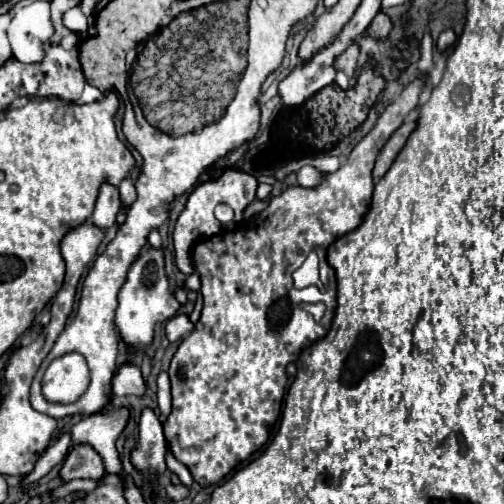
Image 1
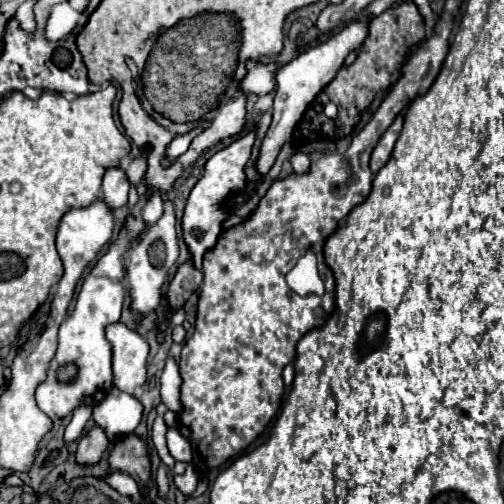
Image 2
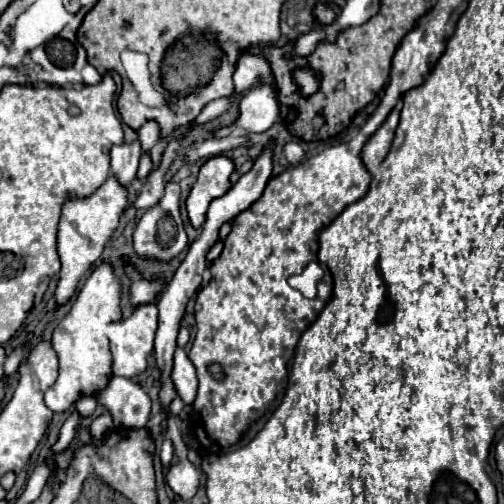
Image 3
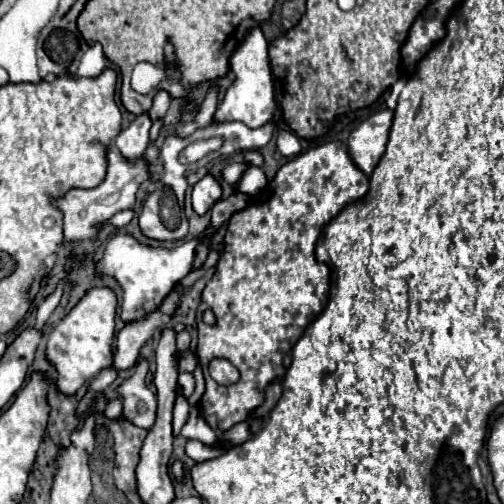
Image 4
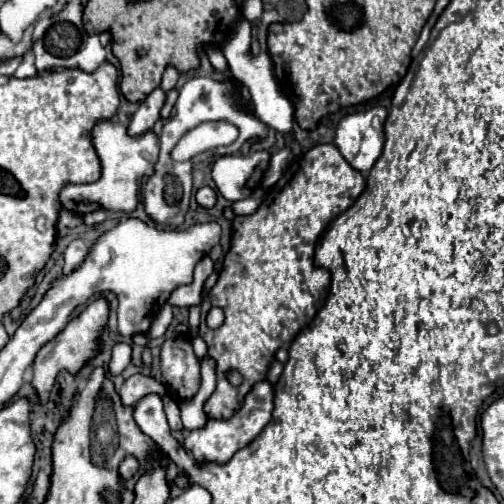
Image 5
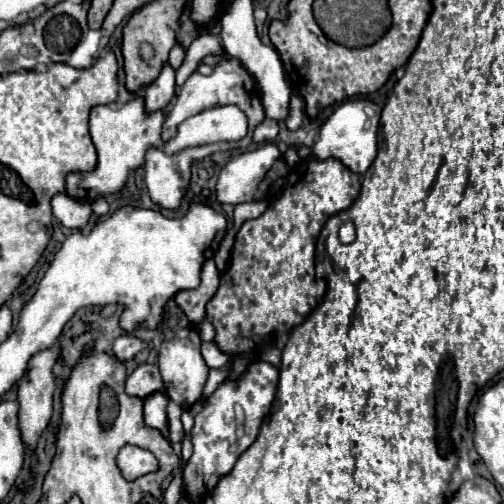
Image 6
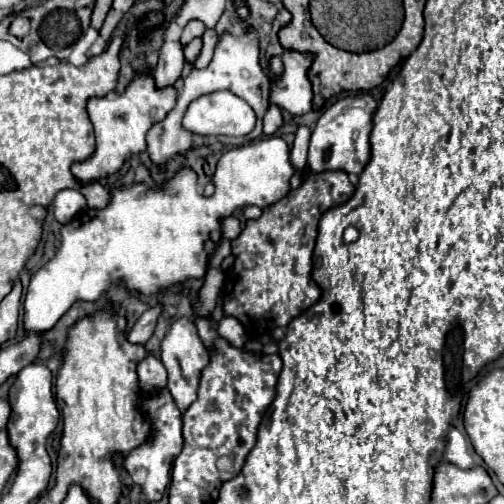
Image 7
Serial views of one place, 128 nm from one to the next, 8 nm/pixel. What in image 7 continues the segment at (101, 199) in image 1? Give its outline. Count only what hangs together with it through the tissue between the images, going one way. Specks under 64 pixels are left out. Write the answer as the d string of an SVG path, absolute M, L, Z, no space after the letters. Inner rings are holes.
M164 42L158 58L158 66L154 70L154 84L156 88L172 86L184 68L184 50L180 42Z

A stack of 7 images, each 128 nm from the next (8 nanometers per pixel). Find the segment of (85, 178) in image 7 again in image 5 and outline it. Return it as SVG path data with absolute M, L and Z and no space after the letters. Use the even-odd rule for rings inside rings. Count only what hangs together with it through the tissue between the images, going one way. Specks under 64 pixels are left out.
M104 120L94 126L92 132L94 148L102 162L102 176L92 184L68 184L60 192L60 204L64 210L84 216L98 208L112 212L134 212L138 204L138 180L140 176L152 176L154 164L158 160L158 140L152 130L140 138L130 138L126 134L126 124Z

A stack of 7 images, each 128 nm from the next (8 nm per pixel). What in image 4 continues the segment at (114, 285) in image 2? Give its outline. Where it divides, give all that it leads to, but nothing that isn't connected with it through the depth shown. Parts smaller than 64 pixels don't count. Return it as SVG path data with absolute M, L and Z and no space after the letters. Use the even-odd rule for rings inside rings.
M106 286L90 288L82 296L82 300L48 334L46 358L58 370L57 385L64 395L74 395L86 382L96 378L104 368L112 366L116 306L118 306L118 302L116 302L114 290L110 290Z

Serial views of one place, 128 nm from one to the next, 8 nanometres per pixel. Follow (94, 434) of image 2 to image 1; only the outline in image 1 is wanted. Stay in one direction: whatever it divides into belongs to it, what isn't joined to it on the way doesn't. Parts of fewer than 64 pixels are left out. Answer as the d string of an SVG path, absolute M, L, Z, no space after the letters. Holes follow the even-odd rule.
M88 444L74 446L68 454L66 460L60 468L60 478L62 482L70 482L74 478L90 478L90 480L100 480L104 476L104 464Z

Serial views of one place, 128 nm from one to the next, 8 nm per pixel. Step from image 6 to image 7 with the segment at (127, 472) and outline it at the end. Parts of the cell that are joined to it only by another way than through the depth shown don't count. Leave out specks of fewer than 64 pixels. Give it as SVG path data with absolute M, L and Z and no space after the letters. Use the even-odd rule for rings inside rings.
M164 388L156 394L150 394L142 400L142 412L148 416L148 420L152 422L152 442L134 448L126 458L124 458L124 468L128 470L128 474L132 476L132 480L136 484L142 486L142 494L148 502L152 500L160 500L166 486L170 484L170 468L172 468L172 460L180 454L182 446L184 446L184 438L182 438L182 412L176 408L170 392Z

